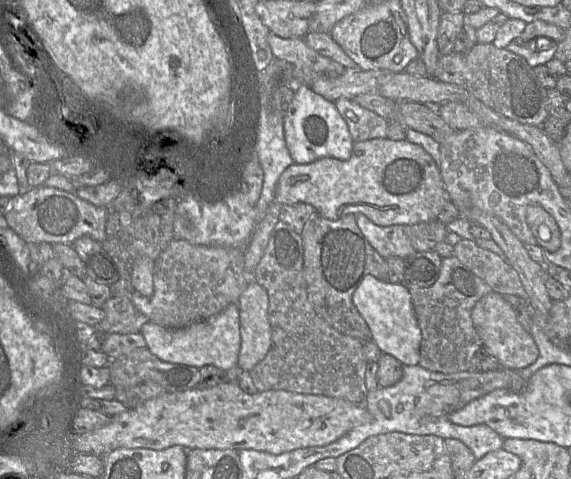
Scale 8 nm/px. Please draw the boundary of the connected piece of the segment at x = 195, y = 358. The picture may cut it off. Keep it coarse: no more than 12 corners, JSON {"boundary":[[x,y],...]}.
{"boundary":[[238,304],[184,328],[140,333],[164,362],[225,372],[238,363]]}

